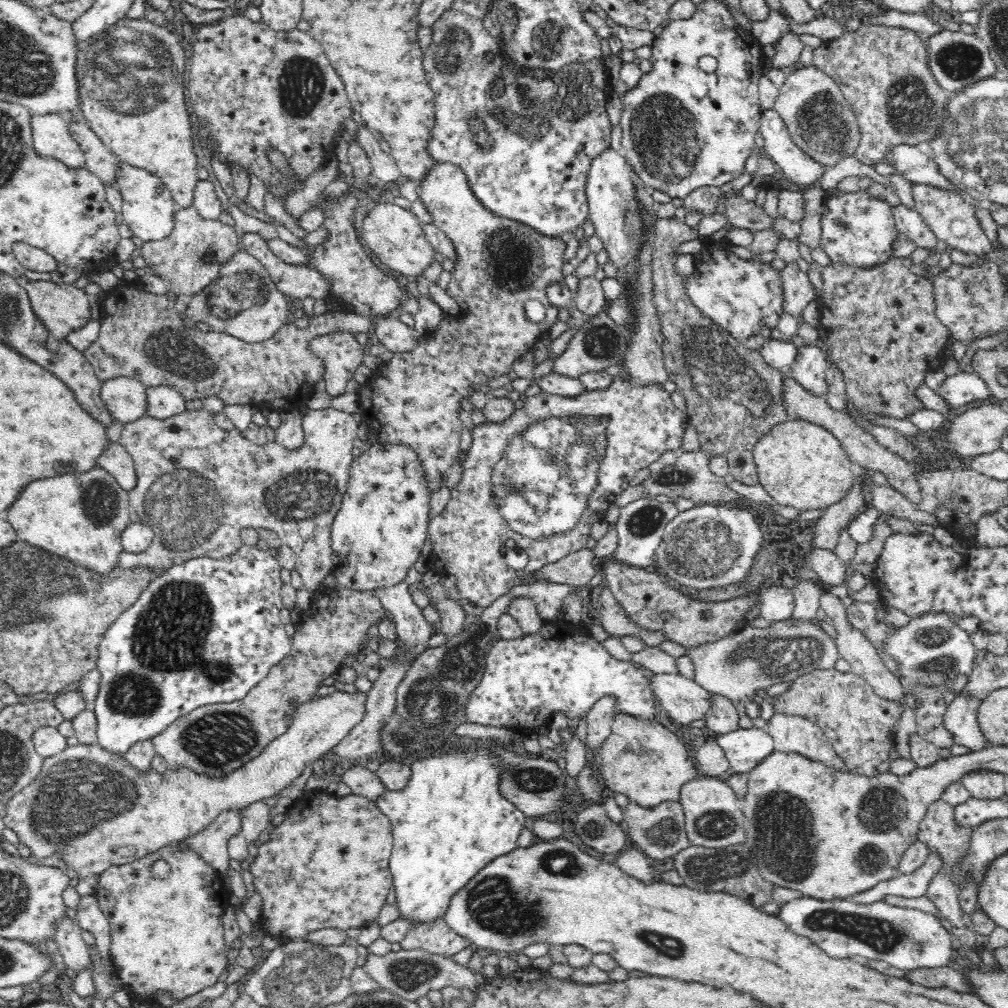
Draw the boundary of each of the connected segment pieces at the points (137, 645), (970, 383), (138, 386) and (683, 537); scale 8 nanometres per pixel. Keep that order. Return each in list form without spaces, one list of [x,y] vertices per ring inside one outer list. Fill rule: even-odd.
[[[243,544],[242,548],[233,554],[216,560],[214,558],[200,557],[176,564],[155,578],[140,593],[136,602],[108,627],[103,634],[99,644],[99,655],[97,658],[97,671],[101,674],[99,691],[93,705],[93,712],[97,721],[96,741],[100,749],[104,749],[110,755],[116,755],[118,759],[125,758],[127,753],[138,743],[143,741],[152,742],[155,736],[160,735],[166,728],[175,724],[180,717],[187,716],[196,708],[210,706],[210,704],[230,704],[238,702],[244,696],[256,688],[264,678],[268,676],[271,666],[277,665],[292,650],[291,636],[284,630],[281,623],[280,611],[283,607],[281,598],[281,587],[283,582],[280,579],[281,566],[276,557],[270,555],[266,546],[258,544],[251,546]]]
[[[956,374],[946,378],[934,392],[942,399],[947,408],[964,408],[965,404],[991,396],[982,378],[970,374]]]
[[[122,376],[102,384],[101,399],[113,420],[128,424],[147,415],[147,388],[138,380]]]
[[[696,505],[693,509],[679,514],[666,527],[662,542],[655,552],[655,562],[660,572],[666,572],[668,580],[678,580],[680,584],[698,590],[728,586],[743,581],[750,570],[754,555],[762,544],[762,533],[754,517],[742,508],[728,505]]]

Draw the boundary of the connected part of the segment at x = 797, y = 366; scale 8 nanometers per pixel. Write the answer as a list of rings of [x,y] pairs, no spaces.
[[[816,345],[798,348],[796,360],[791,367],[791,378],[814,396],[826,397],[829,387],[826,380],[826,357]]]

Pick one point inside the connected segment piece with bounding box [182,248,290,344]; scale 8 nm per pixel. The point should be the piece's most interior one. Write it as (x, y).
(242, 301)

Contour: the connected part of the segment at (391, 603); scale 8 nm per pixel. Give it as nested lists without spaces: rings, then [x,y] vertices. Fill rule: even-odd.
[[[404,582],[390,588],[380,588],[375,595],[381,599],[383,608],[390,610],[395,623],[395,653],[391,661],[413,663],[420,654],[430,648],[428,640],[437,628],[426,621],[422,611],[412,601]]]

